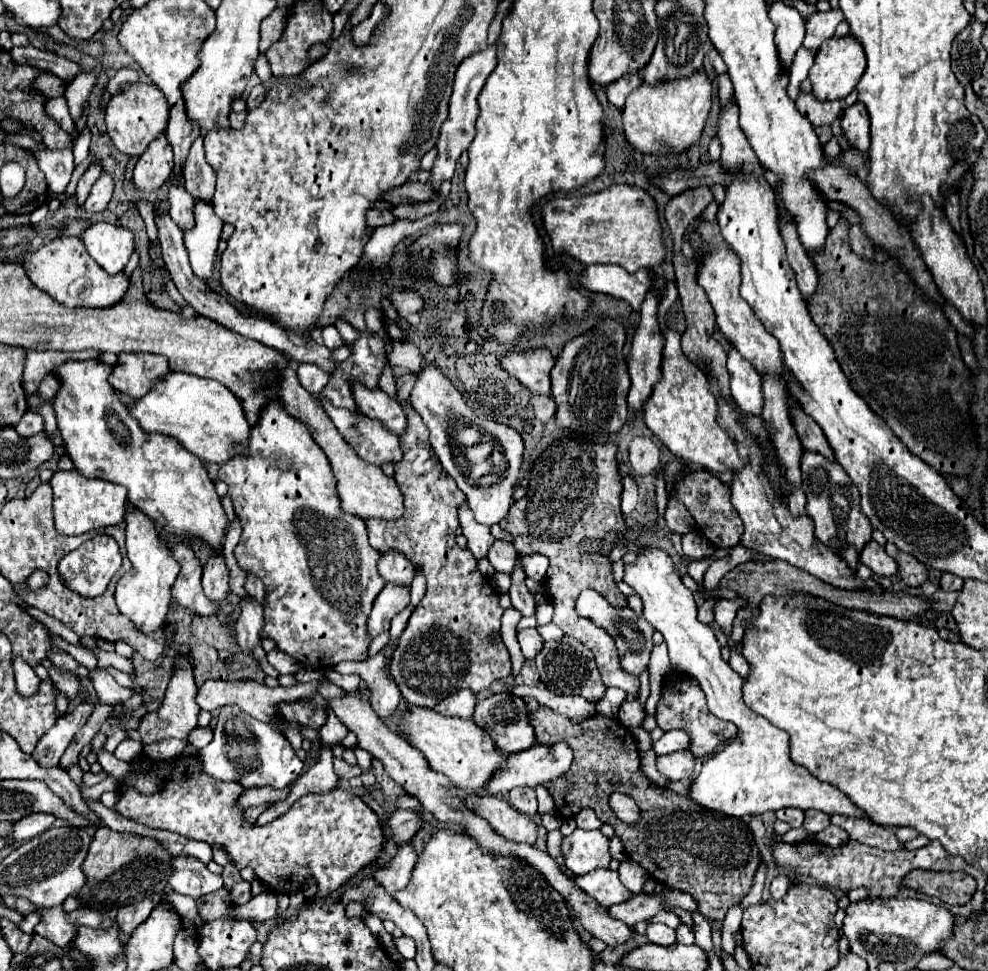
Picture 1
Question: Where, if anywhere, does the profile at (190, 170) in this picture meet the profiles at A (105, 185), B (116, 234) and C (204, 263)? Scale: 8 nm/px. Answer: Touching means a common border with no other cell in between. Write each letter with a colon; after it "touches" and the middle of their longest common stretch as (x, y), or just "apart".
A: apart
B: apart
C: touches (204, 199)

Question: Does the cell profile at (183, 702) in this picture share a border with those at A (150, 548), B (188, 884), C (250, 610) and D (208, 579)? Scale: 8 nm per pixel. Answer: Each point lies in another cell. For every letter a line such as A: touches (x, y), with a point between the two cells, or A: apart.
A: apart
B: apart
C: apart
D: apart

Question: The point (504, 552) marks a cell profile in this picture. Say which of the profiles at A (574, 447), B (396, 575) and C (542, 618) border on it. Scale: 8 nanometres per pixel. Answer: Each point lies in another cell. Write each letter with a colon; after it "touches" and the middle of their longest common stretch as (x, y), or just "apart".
A: touches (514, 548)
B: apart
C: apart

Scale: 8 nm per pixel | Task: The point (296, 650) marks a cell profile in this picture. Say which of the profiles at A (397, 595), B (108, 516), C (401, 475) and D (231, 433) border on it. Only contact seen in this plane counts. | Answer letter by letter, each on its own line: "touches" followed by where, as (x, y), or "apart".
A: touches (370, 612)
B: apart
C: touches (368, 538)
D: touches (239, 446)

